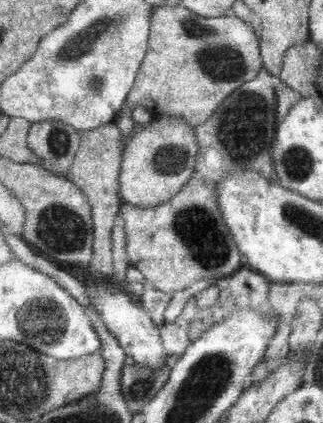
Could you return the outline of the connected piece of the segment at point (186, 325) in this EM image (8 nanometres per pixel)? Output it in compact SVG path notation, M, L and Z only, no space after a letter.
M194 296L188 299L180 316L173 323L166 323L163 327L159 327L163 348L165 348L168 355L174 355L179 359L187 351L187 347L191 345L191 321L195 319L197 311L199 311L199 308Z

